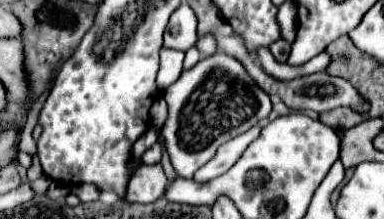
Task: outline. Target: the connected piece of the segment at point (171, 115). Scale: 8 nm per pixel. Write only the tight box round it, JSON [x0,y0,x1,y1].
[162,53,272,179]

